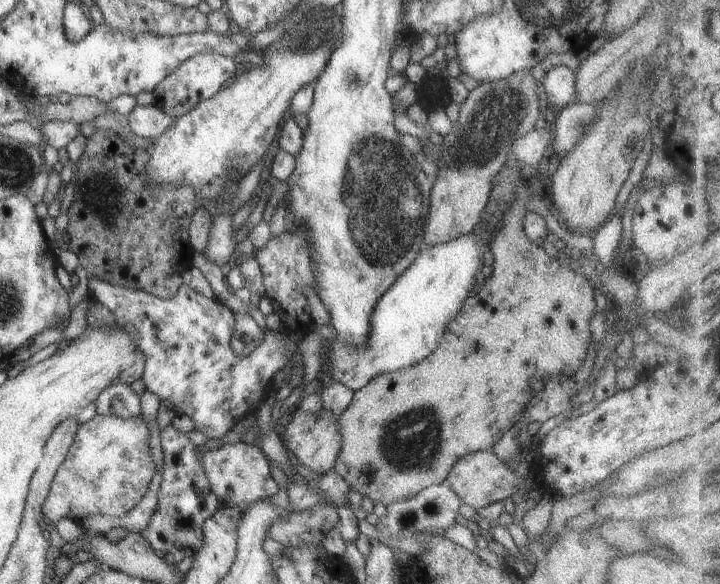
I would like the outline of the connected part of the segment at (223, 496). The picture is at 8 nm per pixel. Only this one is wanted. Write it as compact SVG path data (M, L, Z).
M239 442L227 443L216 449L209 449L205 446L196 448L201 454L203 469L210 481L212 492L222 504L238 505L245 512L257 500L266 499L278 492L279 485L270 474L269 458L260 447Z

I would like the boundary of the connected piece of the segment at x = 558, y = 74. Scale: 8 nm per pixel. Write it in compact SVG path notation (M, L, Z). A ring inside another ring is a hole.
M566 65L558 66L547 72L542 83L548 102L564 108L575 97L575 82L575 71Z

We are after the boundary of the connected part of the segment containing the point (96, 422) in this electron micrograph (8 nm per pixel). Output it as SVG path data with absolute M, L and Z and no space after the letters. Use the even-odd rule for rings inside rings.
M95 415L79 425L75 441L69 448L64 462L52 479L48 496L41 506L43 516L56 523L60 518L70 518L79 524L90 514L124 516L130 512L148 492L150 481L157 471L149 443L149 426L143 415L120 418L114 415Z

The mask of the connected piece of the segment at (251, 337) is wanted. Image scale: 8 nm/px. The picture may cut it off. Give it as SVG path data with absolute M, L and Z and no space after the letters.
M234 310L236 322L231 338L233 351L240 356L249 356L263 341L263 332L248 313Z

